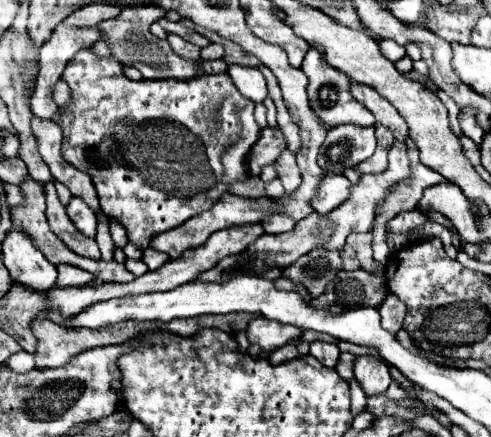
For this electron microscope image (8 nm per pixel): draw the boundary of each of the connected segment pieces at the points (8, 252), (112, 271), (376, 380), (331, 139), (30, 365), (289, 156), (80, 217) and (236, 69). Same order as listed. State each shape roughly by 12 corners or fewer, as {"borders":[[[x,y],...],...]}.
{"borders":[[[18,226],[2,256],[12,282],[36,292],[56,286],[56,266]],[[98,262],[104,282],[132,282],[134,274],[118,262]],[[358,356],[354,376],[366,396],[386,392],[392,382],[388,364]],[[374,126],[328,130],[318,166],[342,174],[376,150]],[[16,352],[8,358],[8,368],[14,372],[34,370],[30,352]],[[284,150],[274,168],[284,190],[294,192],[300,182],[296,156]],[[80,198],[68,204],[68,216],[88,238],[96,238],[96,214]],[[228,66],[234,86],[252,102],[264,102],[266,80],[258,68]]]}

